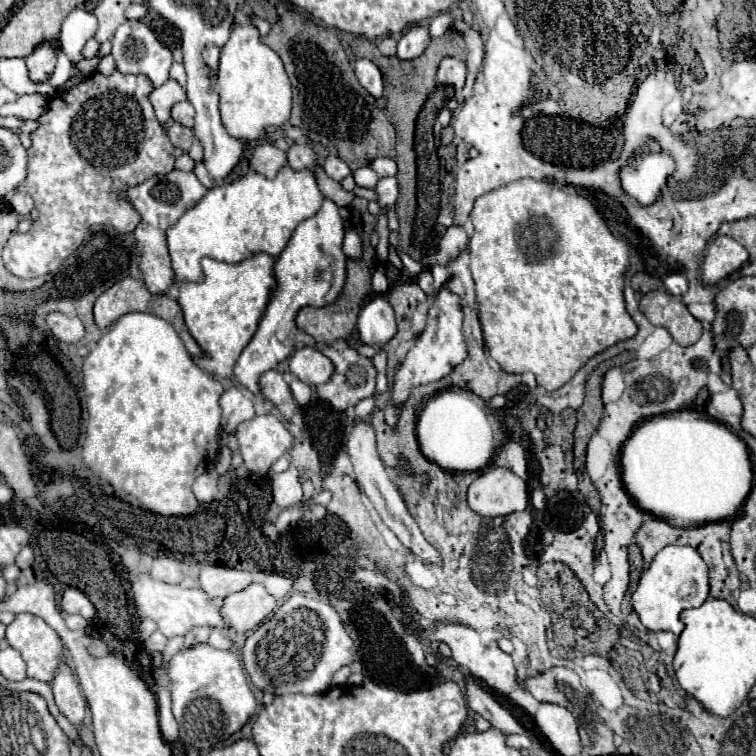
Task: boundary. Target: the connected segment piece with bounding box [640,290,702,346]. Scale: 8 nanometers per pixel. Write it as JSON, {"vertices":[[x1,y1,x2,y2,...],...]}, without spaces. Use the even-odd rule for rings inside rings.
{"vertices":[[652,290,642,296,640,312,654,324,666,328,674,342,680,346,692,346,700,334,702,324,688,312,688,308,664,290]]}

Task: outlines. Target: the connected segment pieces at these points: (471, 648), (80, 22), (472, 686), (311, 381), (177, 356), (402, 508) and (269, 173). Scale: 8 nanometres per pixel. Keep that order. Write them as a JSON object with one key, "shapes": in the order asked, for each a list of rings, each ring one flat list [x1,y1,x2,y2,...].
{"shapes":[[[440,624,440,626,434,628,434,638,438,642,448,644,450,650,452,650,452,658,458,664,462,664,464,668,468,668,474,678,484,680,498,694,508,696,510,692,514,692,514,690,520,688,518,680,516,680,516,666,514,666,512,656,506,654,506,652,502,652,498,648,496,640,488,640,480,632,476,632,476,630,468,628,468,626,462,626,462,624]],[[72,10,66,16,60,32,60,44,62,52,72,60,74,66,80,60,84,60,82,48,90,38,94,38,96,30,98,30,98,18,88,10]],[[472,676,466,678,466,702,492,726,504,730,504,734,520,734,524,730,522,724,506,708,502,708,496,698,486,688,482,688]],[[306,346,306,348,300,348,292,354,290,370,304,384,318,386,318,384,328,382,328,378,332,376,334,366,322,352,318,352,316,348]],[[148,312,124,314,92,352,84,358,84,394,90,422,82,458,96,478,106,480,118,496,132,496,144,510,162,516,192,516,198,500,192,494,194,480,208,470,218,454,220,436,220,394,222,384,196,366,180,336,160,316]],[[356,422,350,430,350,438,348,438,348,454,354,466,354,476,358,480,358,484,362,486,364,494,370,498,370,502,374,504,376,512,380,514,382,522,396,534,396,538,410,550,414,552,422,562,428,564,442,564,442,556,438,554,438,550,426,542,426,538,422,536,418,524,414,522,414,518,410,516,404,498,396,486,396,482,392,480,392,474,388,472,388,468,382,464,378,452,376,452,376,438,374,438,374,430,370,426,370,422]],[[262,144,250,150,250,168,264,174,266,178,274,178,280,166,286,164,284,152,274,144]]]}

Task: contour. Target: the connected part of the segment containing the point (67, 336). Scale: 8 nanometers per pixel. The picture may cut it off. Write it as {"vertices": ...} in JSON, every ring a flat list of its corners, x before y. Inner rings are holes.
{"vertices":[[52,312,52,314,48,314,46,324,52,330,54,338,58,338,60,342,74,344,84,338,84,326,82,326,80,318,70,318,62,312]]}

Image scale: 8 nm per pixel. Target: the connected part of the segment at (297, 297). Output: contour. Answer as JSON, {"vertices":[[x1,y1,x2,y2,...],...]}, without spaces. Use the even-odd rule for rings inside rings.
{"vertices":[[324,198,320,210,304,220,292,234,288,246,282,250,282,254,276,260,276,290,272,294,272,300,262,316,262,322,254,334,254,338,250,340,250,344,244,348,244,352,240,354,236,366,234,366,234,376,236,380,246,386,252,394,260,394,258,388,258,378,260,374,264,374,266,370,272,370,278,366,278,362,282,362,284,358,290,356,290,352,294,350,294,342,296,342,296,314,302,306,324,306,326,298,332,290,342,290,344,286,344,278,342,282,334,282,334,270,336,270,336,248,342,246,342,238,344,238,344,226,342,226,342,218,340,218,340,208,330,200]]}

